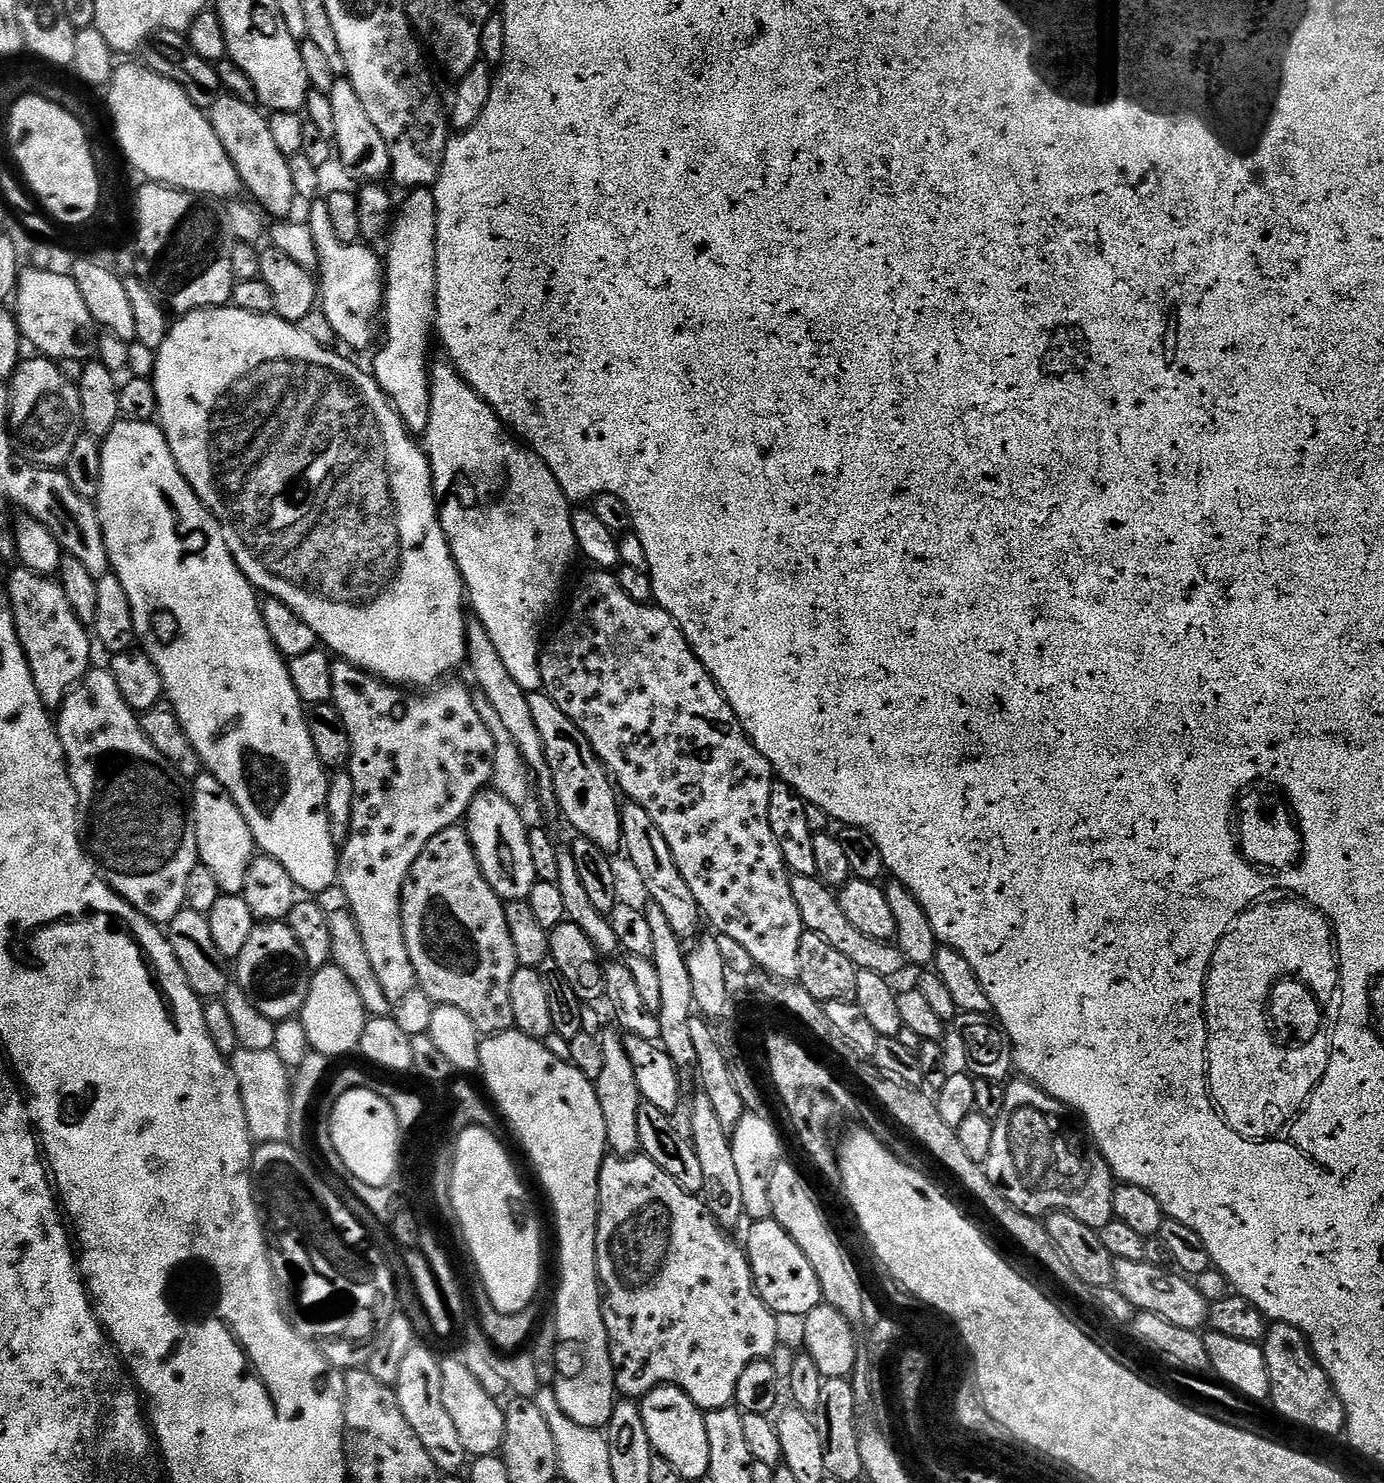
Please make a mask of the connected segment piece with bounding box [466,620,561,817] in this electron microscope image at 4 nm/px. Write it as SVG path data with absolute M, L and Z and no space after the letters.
M477 620L469 621L467 630L467 665L471 670L479 688L484 692L494 705L494 710L501 715L502 722L505 723L506 730L518 743L519 752L526 761L529 773L534 777L534 796L540 799L540 808L548 816L561 815L558 794L554 790L554 778L550 771L548 759L545 757L545 746L542 744L542 736L538 732L538 726L534 723L534 716L531 713L528 697L529 695L518 686L518 682L510 676L510 672L502 663L498 650L494 647L494 642L490 642L489 635L486 634L485 627Z

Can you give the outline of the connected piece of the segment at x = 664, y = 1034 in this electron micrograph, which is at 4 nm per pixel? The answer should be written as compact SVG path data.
M649 903L644 908L646 922L650 922L650 931L654 933L654 950L650 959L654 962L658 970L658 979L662 985L662 998L658 1015L660 1017L660 1039L664 1051L670 1054L670 1058L676 1063L676 1067L684 1070L687 1064L696 1064L696 1051L694 1041L690 1039L690 1022L694 1015L694 986L690 986L690 970L688 969L688 958L685 945L678 934L674 934L674 929L666 919L666 914L662 914L662 906Z

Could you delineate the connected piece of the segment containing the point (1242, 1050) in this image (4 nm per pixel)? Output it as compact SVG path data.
M1296 898L1288 899L1292 900L1280 900L1277 904L1257 902L1245 910L1232 923L1232 929L1222 938L1222 942L1218 942L1218 946L1214 950L1212 964L1208 968L1208 980L1204 983L1204 1016L1208 1019L1208 1089L1212 1091L1212 1101L1220 1109L1220 1115L1224 1120L1232 1120L1232 1124L1236 1124L1236 1128L1240 1128L1240 1132L1248 1132L1252 1136L1265 1136L1267 1132L1276 1132L1276 1128L1280 1128L1280 1124L1284 1124L1284 1120L1288 1120L1288 1116L1292 1116L1292 1112L1296 1112L1296 1104L1300 1104L1300 1100L1304 1100L1304 1096L1308 1096L1308 1088L1312 1088L1312 1084L1316 1084L1316 1076L1320 1076L1320 1072L1326 1072L1330 1055L1325 1041L1323 1044L1320 1038L1294 1046L1296 1048L1283 1048L1282 1045L1276 1044L1275 1038L1272 1037L1274 1032L1270 1027L1269 1017L1269 996L1272 988L1279 980L1295 978L1308 985L1321 1002L1327 1002L1331 996L1333 999L1340 990L1340 953L1336 950L1336 930L1332 926L1332 921L1309 903L1301 902Z

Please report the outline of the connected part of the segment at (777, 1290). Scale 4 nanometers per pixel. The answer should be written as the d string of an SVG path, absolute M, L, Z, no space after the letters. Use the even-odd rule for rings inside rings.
M757 1220L751 1227L746 1251L756 1282L756 1292L777 1317L808 1316L810 1310L817 1308L824 1300L824 1292L820 1289L818 1274L810 1258L806 1258L798 1242L794 1242L794 1238L790 1238L787 1230L776 1220Z

